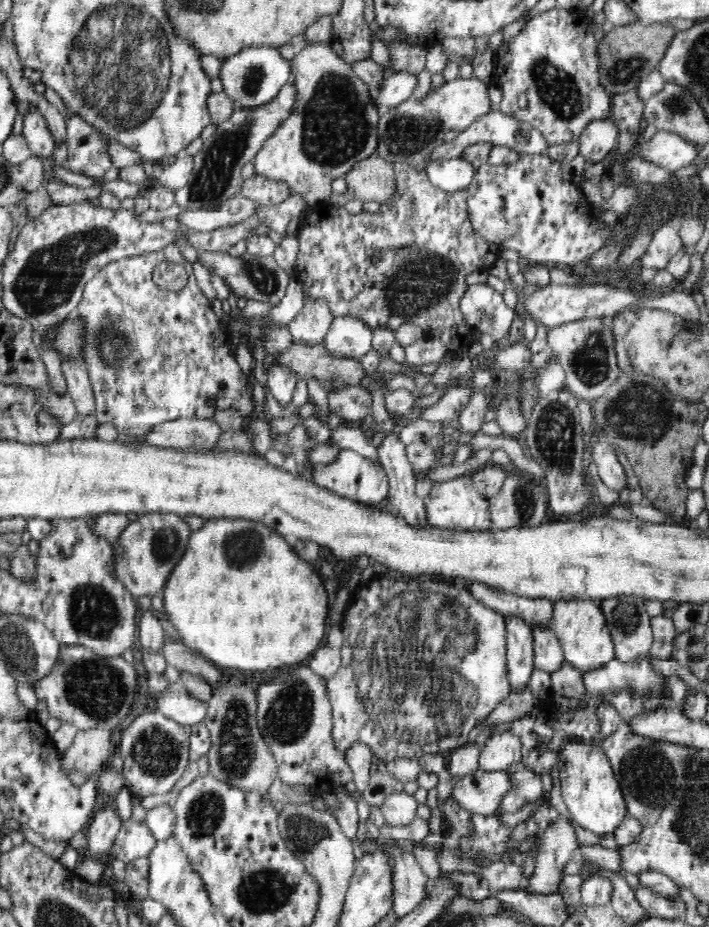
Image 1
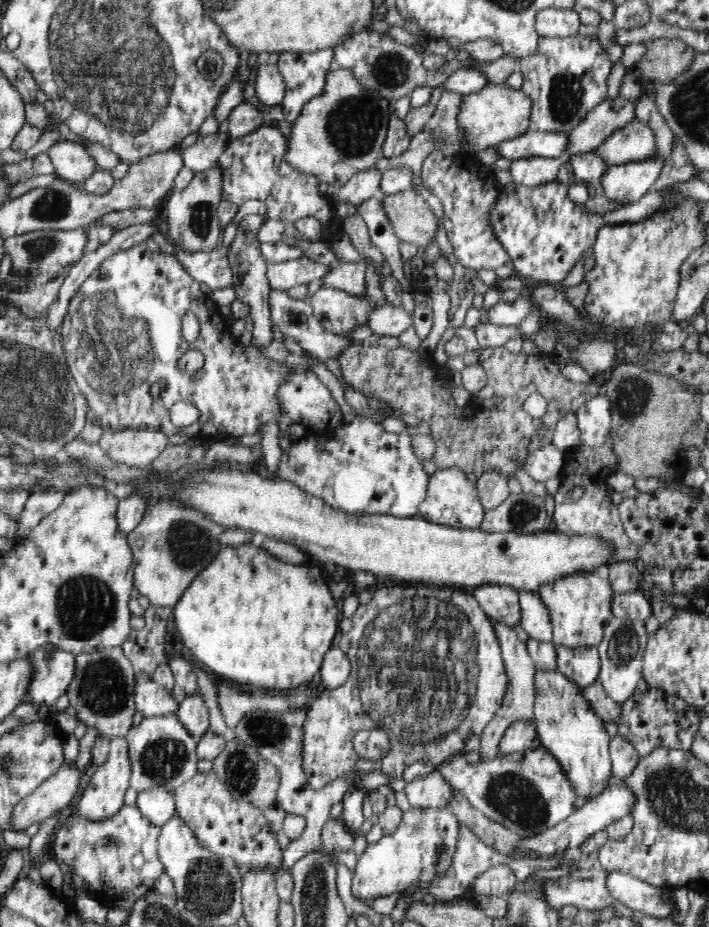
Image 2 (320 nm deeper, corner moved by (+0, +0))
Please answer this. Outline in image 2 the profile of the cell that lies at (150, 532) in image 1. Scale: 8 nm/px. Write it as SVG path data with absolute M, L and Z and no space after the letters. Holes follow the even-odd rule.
M165 500L150 505L142 517L142 522L127 535L133 555L133 585L140 591L140 595L150 601L150 605L173 609L194 582L194 578L214 562L218 552L222 552L222 534L226 530L227 527L218 526L205 512L198 511L197 508L177 506L175 502Z

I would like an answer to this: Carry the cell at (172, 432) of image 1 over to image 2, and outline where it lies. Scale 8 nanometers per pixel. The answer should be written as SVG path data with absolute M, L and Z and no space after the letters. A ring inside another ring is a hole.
M154 430L106 432L98 440L99 447L112 461L129 467L144 468L167 447L168 436Z

